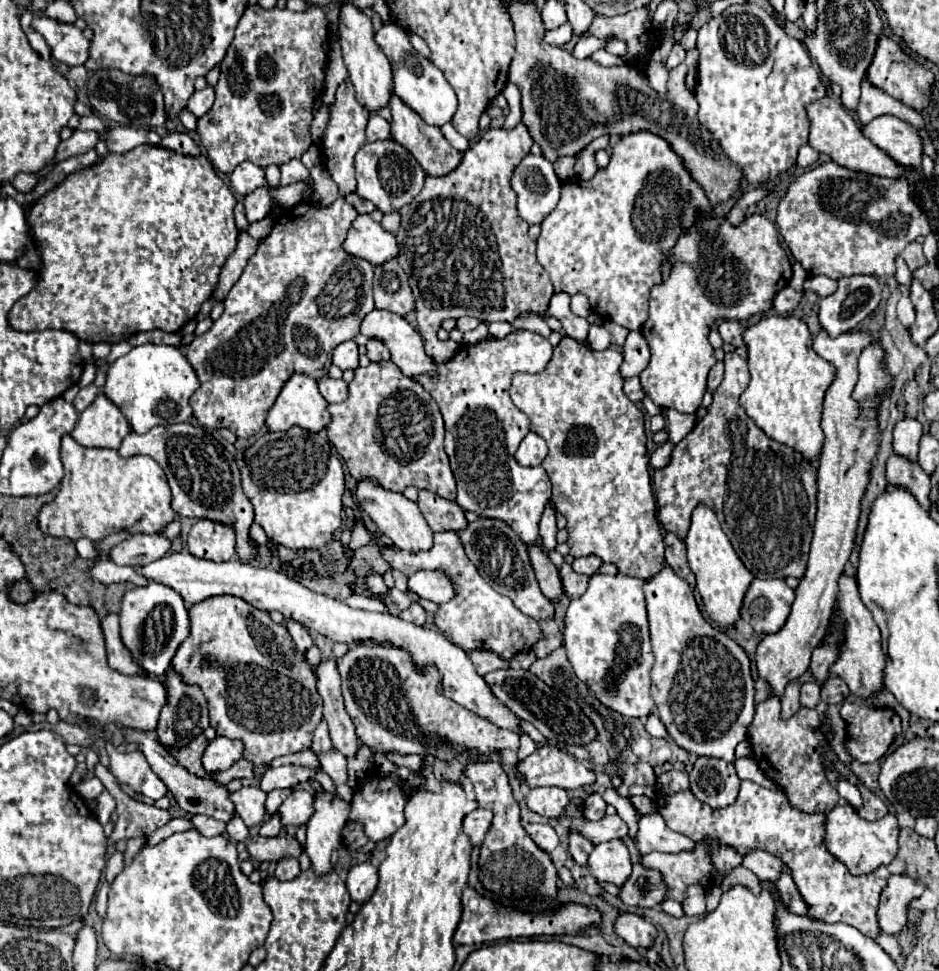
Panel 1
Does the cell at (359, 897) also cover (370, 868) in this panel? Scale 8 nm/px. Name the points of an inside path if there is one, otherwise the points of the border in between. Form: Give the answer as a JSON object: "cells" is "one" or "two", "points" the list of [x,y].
{"cells":"one","points":[[352,890]]}

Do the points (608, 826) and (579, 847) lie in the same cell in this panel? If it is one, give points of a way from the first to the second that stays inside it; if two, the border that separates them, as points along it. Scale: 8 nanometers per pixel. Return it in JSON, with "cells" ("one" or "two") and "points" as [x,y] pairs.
{"cells":"two","points":[[570,832],[582,835],[582,837],[588,839],[588,841],[590,843],[593,843],[595,846]]}

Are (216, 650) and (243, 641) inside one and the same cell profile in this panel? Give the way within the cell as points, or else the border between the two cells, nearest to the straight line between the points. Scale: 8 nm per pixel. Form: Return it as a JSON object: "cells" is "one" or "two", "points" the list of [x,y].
{"cells":"one","points":[[234,634]]}

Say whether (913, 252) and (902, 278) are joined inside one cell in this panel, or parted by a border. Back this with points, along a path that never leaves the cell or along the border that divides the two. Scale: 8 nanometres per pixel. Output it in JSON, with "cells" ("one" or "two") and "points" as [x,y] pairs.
{"cells":"two","points":[[901,256],[904,258],[904,261],[906,261],[906,263],[908,264],[910,271],[913,272]]}

